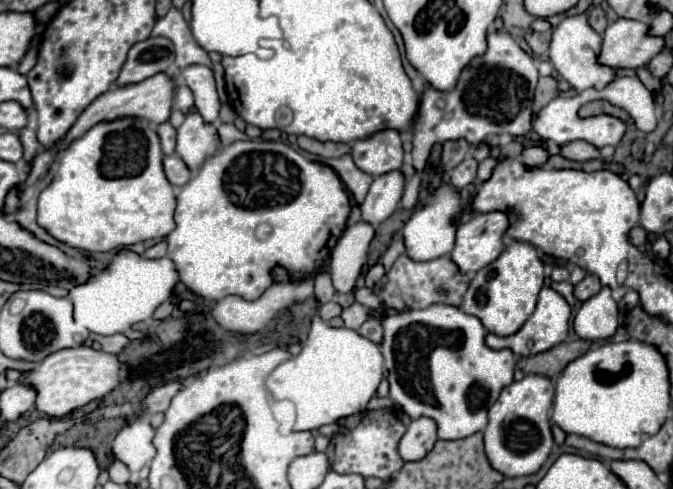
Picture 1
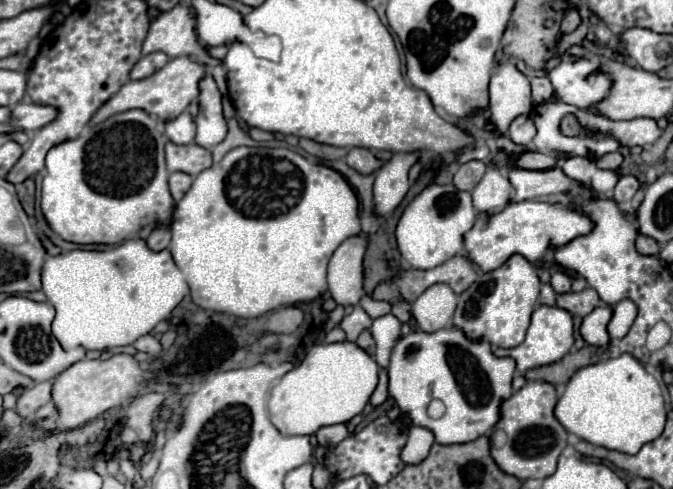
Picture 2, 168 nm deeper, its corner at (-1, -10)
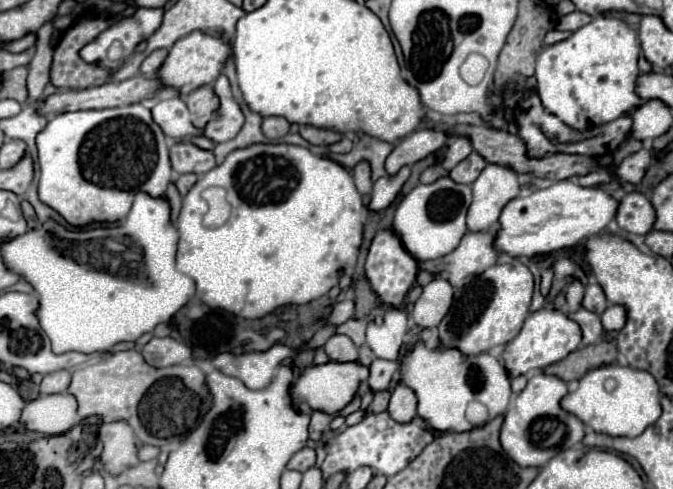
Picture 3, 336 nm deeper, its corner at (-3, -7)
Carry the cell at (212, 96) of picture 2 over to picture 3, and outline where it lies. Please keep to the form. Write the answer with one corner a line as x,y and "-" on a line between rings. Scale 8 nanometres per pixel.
220,75
214,85
212,85
220,105
214,111
214,117
208,121
208,125
202,129
202,135
206,139
210,139
212,143
222,143
222,141
230,141
236,137
236,133
240,131
240,127
244,125
244,115
240,111
240,105
234,101
232,91
230,91
230,83
226,79
226,75

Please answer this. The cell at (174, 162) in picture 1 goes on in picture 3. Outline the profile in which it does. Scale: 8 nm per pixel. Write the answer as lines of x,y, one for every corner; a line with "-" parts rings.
188,173
188,175
180,175
178,177
178,181
176,181
176,187
178,187
178,191
180,191
180,195
184,197
188,191
190,191
190,187
196,183
196,175
194,173

